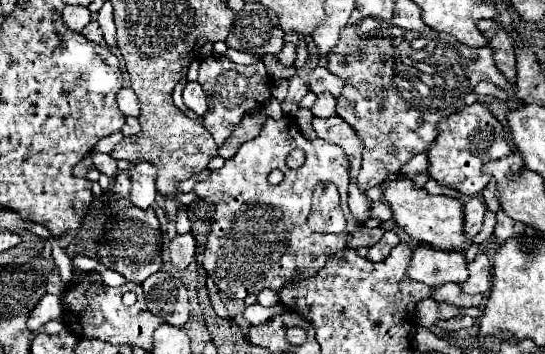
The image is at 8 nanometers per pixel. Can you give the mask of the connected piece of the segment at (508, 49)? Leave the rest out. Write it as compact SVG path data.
M495 19L477 21L477 27L489 39L489 47L493 49L495 65L499 67L499 71L507 77L507 81L515 83L517 81L517 55L515 55L515 45L509 31L505 31Z

